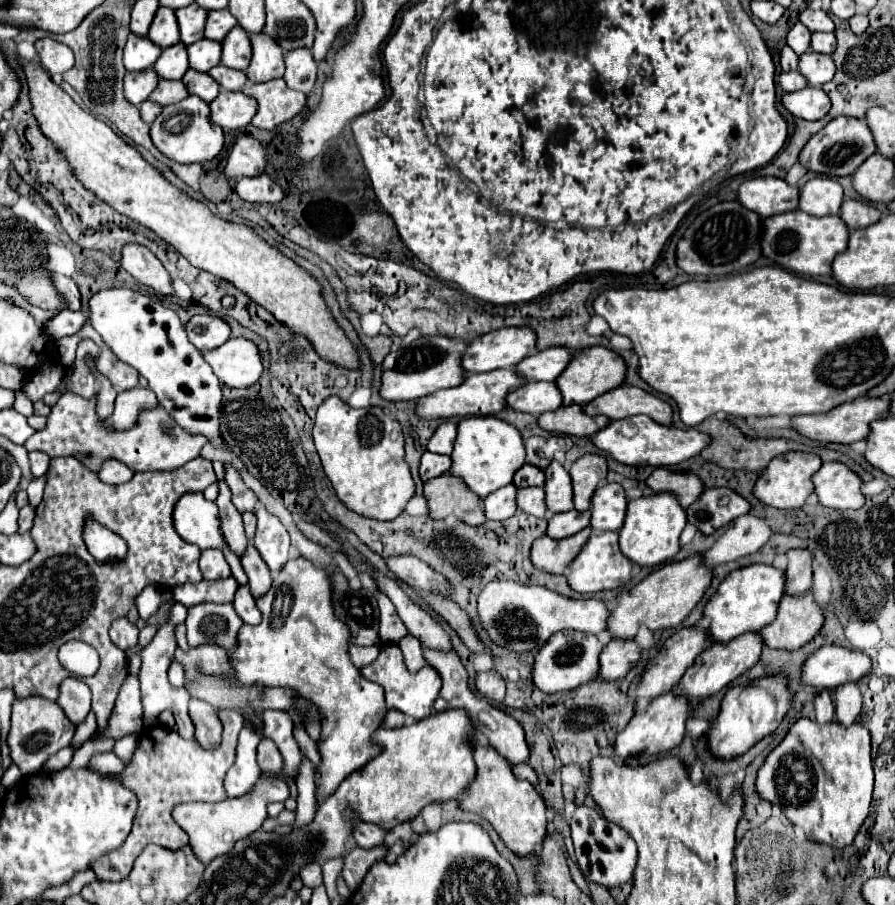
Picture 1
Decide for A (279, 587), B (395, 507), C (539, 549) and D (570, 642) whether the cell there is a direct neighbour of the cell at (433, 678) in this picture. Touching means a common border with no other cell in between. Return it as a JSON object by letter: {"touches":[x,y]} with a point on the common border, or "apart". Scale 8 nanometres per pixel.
{"A":{"touches":[378,685]},"B":"apart","C":"apart","D":"apart"}

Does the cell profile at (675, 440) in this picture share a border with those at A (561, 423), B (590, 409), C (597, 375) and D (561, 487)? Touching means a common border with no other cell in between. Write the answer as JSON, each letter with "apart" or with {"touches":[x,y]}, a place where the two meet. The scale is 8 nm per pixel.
{"A":{"touches":[599,429]},"B":{"touches":[644,415]},"C":"apart","D":"apart"}

